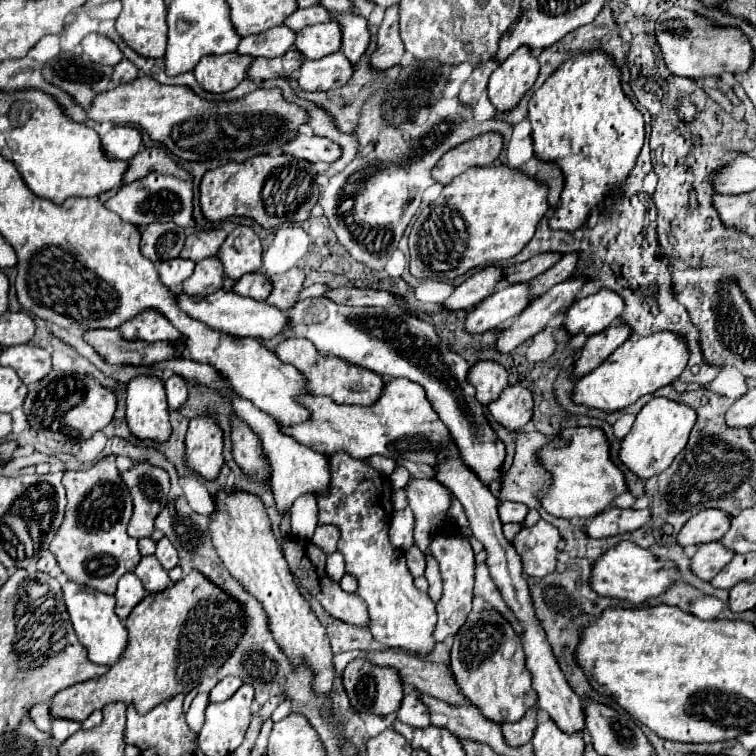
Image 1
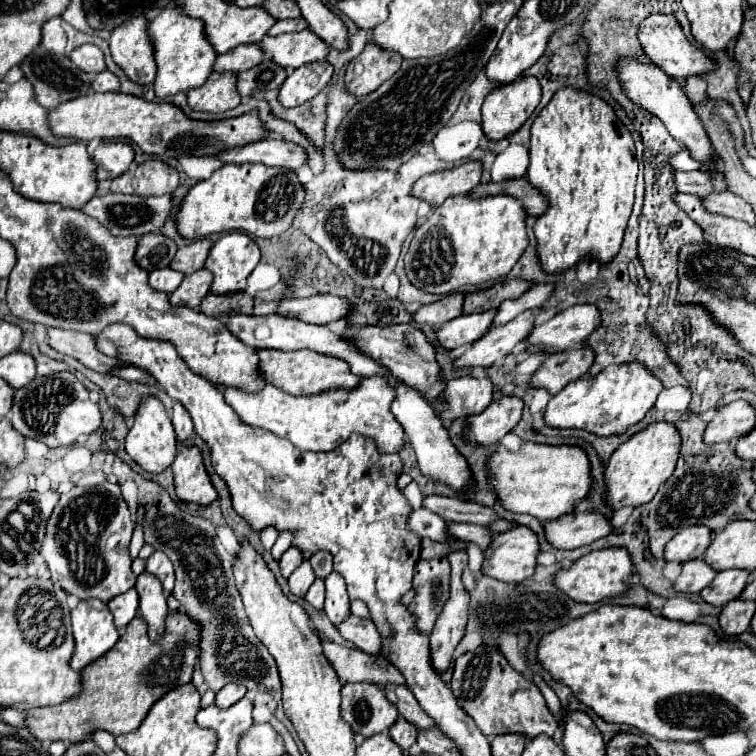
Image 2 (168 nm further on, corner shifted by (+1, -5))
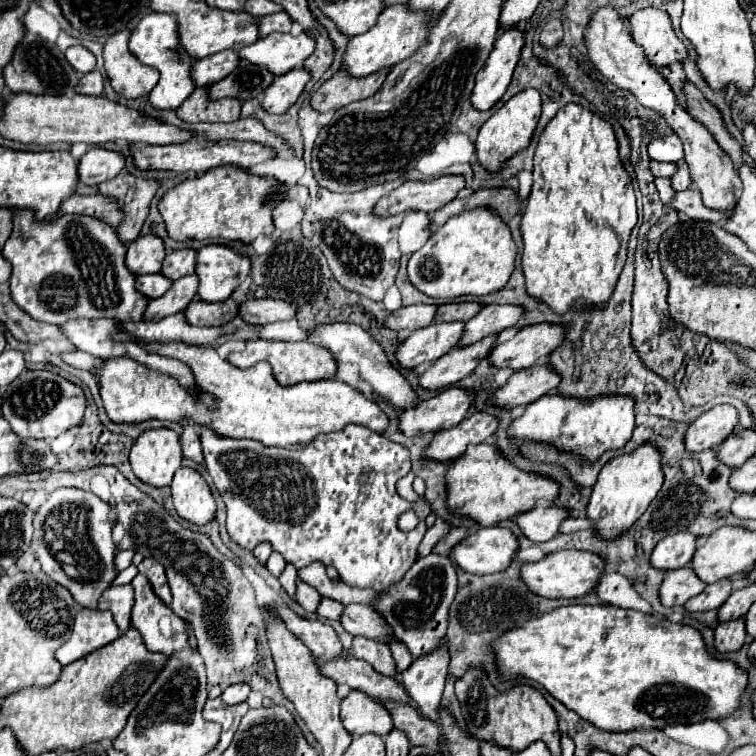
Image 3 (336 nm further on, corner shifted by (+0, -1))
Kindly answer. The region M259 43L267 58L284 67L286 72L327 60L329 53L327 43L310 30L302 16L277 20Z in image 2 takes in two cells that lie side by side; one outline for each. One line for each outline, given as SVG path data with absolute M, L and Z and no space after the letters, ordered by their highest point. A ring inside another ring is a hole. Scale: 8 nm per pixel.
M299 16L298 18L277 20L277 23L270 28L267 34L275 36L283 33L305 31L306 29L309 29L307 21L302 16Z
M310 28L275 36L267 34L259 43L267 58L284 67L286 72L292 72L307 63L327 60L329 53L327 43Z

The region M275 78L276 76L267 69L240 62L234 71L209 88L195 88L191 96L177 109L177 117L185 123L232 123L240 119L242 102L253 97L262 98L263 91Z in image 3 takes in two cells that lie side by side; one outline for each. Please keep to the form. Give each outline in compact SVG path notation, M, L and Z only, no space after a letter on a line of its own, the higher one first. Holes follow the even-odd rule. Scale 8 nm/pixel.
M240 62L229 75L206 88L206 96L211 101L224 100L224 98L234 98L241 102L253 97L260 99L263 91L275 78L276 76L267 69Z
M206 87L195 88L189 98L183 101L181 107L177 109L177 117L185 123L232 123L240 119L242 102L234 98L224 98L224 100L211 101L207 99Z

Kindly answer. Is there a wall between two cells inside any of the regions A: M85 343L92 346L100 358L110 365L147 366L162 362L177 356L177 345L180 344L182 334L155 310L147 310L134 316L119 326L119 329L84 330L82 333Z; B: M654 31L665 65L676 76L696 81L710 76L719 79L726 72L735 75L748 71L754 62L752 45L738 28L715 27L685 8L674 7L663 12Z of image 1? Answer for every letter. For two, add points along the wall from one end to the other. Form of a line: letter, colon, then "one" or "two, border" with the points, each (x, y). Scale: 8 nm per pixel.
A: two, border (119, 329), (118, 332), (125, 339), (138, 339), (145, 342), (169, 341), (176, 346)
B: one

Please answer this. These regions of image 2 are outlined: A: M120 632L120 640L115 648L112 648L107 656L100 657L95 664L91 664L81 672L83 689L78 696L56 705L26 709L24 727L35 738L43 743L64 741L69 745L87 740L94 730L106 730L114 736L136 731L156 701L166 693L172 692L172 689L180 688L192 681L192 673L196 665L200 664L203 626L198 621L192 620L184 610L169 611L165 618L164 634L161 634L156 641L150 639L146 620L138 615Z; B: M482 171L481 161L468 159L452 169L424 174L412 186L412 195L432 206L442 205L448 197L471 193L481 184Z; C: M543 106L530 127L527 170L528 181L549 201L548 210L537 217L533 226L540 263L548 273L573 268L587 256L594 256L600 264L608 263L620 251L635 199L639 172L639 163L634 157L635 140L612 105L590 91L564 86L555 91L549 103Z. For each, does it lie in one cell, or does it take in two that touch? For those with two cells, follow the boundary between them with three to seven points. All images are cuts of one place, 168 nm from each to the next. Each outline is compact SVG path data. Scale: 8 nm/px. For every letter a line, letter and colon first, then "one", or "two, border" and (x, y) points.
A: one
B: one
C: one

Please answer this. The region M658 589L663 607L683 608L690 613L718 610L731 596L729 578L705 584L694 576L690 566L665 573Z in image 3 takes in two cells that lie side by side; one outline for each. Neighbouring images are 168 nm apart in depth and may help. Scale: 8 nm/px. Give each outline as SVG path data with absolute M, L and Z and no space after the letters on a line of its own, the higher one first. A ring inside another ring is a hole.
M690 566L665 573L658 589L658 598L663 607L681 608L692 597L703 592L706 584L694 576Z
M729 578L706 584L703 592L686 601L685 605L681 606L681 609L683 608L690 613L718 610L731 596L731 584L732 582Z

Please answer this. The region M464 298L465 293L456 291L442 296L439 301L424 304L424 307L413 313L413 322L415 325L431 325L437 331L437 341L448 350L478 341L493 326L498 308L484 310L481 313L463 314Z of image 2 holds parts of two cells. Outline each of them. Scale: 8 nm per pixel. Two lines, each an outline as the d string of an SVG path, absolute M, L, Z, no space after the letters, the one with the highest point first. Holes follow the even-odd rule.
M458 291L442 296L439 301L424 304L424 307L413 313L415 325L431 325L436 329L463 314L465 293Z
M498 308L459 315L436 328L437 341L448 350L478 341L493 326L497 313Z

